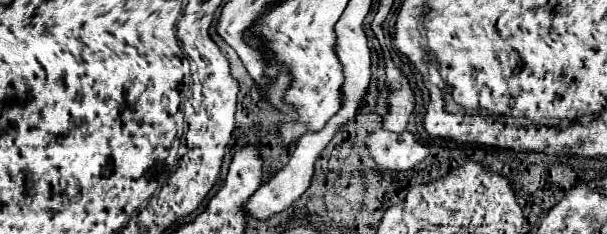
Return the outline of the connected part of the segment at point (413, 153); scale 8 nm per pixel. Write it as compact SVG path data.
M377 130L365 140L365 144L369 146L375 162L389 170L409 170L423 162L431 152L429 146L413 140L411 132L395 134L389 130Z

